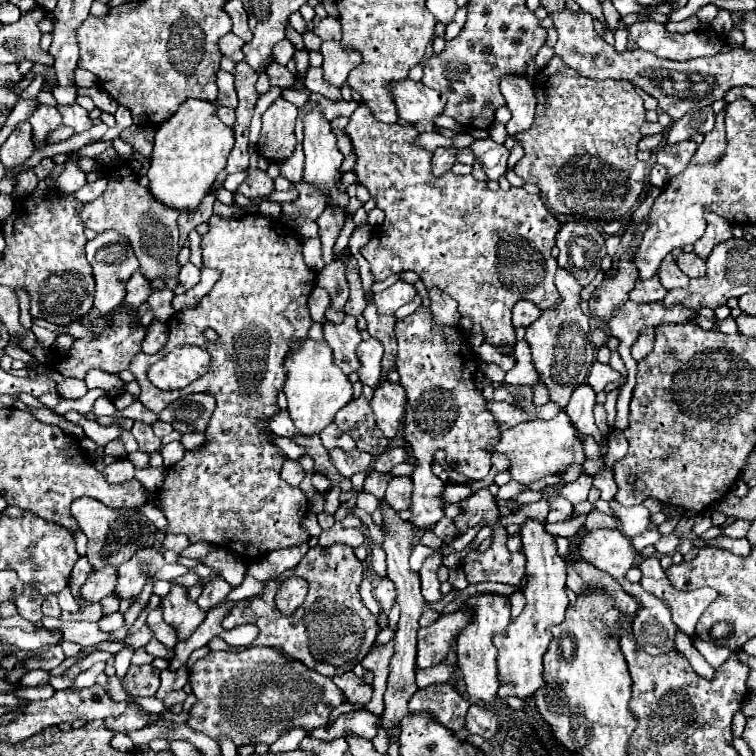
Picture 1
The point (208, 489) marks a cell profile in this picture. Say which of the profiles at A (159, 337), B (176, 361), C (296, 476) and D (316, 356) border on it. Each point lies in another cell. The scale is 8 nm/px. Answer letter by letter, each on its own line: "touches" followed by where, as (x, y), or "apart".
A: touches (162, 346)
B: touches (169, 352)
C: touches (284, 479)
D: touches (287, 355)

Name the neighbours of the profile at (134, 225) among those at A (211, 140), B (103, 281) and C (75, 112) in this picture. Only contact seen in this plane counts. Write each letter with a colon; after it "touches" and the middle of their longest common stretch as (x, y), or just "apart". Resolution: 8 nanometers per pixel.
A: touches (161, 201)
B: touches (128, 241)
C: apart

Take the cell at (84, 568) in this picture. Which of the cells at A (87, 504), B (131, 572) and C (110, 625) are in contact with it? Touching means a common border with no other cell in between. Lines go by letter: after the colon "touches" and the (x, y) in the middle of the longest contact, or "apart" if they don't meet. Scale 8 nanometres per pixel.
A: touches (89, 561)
B: apart
C: apart

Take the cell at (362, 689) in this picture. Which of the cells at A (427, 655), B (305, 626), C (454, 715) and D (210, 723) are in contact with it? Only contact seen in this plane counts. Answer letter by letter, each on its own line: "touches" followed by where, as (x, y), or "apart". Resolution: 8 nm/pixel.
A: apart
B: touches (342, 674)
C: apart
D: touches (338, 688)

